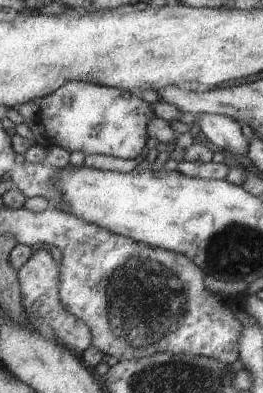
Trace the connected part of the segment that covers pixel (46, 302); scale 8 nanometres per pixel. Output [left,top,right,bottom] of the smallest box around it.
[17,249,92,353]

